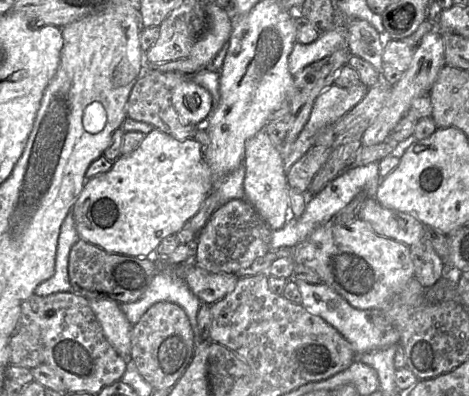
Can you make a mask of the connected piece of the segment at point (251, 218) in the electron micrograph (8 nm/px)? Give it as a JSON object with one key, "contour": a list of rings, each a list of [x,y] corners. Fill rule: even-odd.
{"contour":[[[245,199],[219,206],[196,238],[195,264],[211,273],[237,274],[270,251],[272,230]]]}

